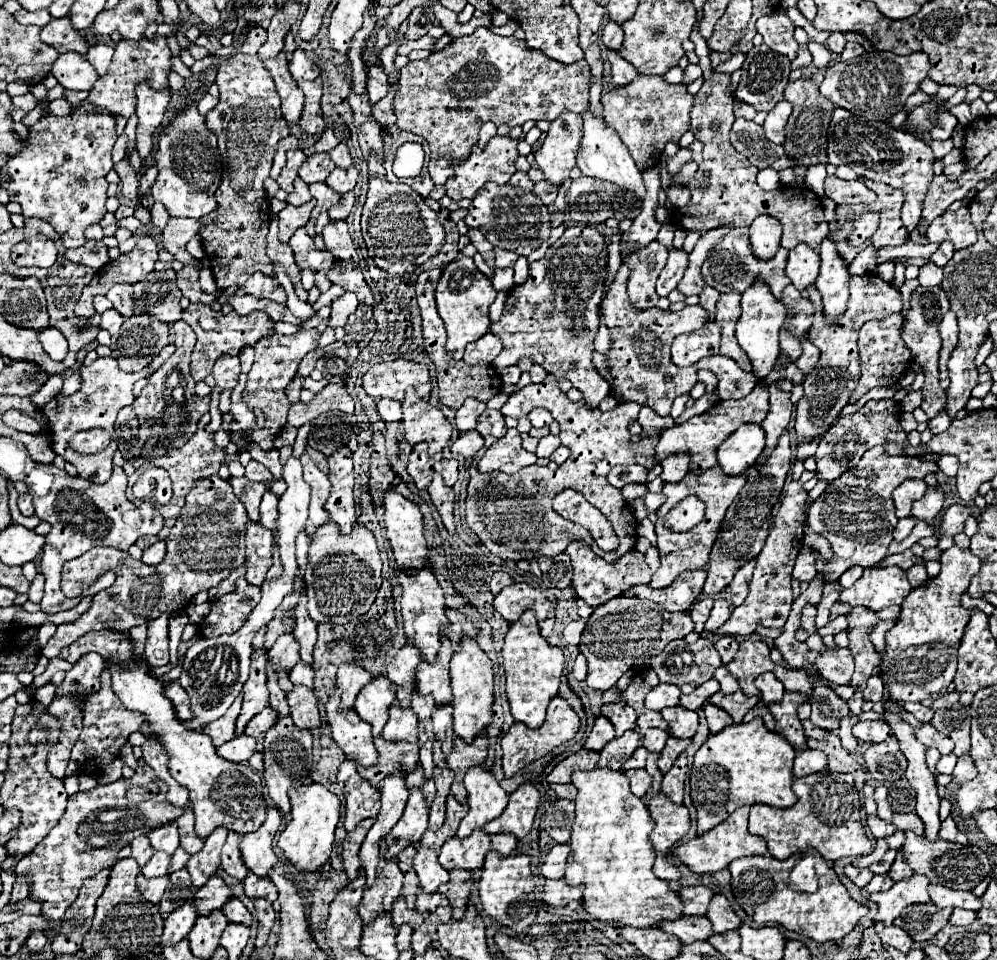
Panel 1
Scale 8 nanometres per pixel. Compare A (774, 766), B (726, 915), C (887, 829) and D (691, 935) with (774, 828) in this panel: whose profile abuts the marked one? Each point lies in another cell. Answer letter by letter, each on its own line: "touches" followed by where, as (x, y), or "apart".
A: touches (780, 806)
B: apart
C: touches (869, 834)
D: apart

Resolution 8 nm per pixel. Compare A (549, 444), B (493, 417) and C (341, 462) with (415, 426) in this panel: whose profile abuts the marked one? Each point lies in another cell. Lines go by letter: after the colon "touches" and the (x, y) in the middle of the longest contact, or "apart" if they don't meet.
A: apart
B: apart
C: apart

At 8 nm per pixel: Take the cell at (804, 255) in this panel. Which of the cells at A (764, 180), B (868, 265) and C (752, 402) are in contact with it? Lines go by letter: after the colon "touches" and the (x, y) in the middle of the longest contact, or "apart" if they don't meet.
A: apart
B: apart
C: apart

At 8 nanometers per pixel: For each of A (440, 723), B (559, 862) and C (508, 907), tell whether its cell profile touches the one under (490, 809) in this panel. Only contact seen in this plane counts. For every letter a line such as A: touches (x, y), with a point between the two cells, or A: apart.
A: apart
B: apart
C: apart

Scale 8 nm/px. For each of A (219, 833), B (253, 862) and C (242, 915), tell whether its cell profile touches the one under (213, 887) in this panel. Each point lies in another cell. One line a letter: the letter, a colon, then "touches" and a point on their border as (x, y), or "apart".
A: touches (207, 881)
B: apart
C: touches (226, 902)

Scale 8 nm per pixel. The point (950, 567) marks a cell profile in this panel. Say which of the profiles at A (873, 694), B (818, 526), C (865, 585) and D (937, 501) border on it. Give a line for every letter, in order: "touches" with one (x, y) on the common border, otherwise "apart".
A: touches (881, 680)
B: apart
C: touches (905, 597)
D: apart

